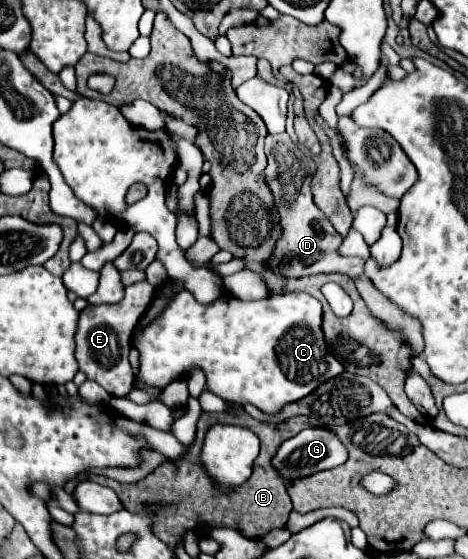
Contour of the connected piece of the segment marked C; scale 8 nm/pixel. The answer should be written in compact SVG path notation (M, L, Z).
M183 290L175 294L163 312L141 330L137 340L133 340L133 346L139 350L135 388L163 390L171 382L185 378L193 368L199 368L207 378L205 390L213 392L215 396L241 406L253 404L267 414L277 414L283 406L309 396L319 384L345 372L345 366L327 348L321 320L323 306L307 292L281 292L269 294L263 300L245 302L223 290L215 302L201 304L189 290Z

